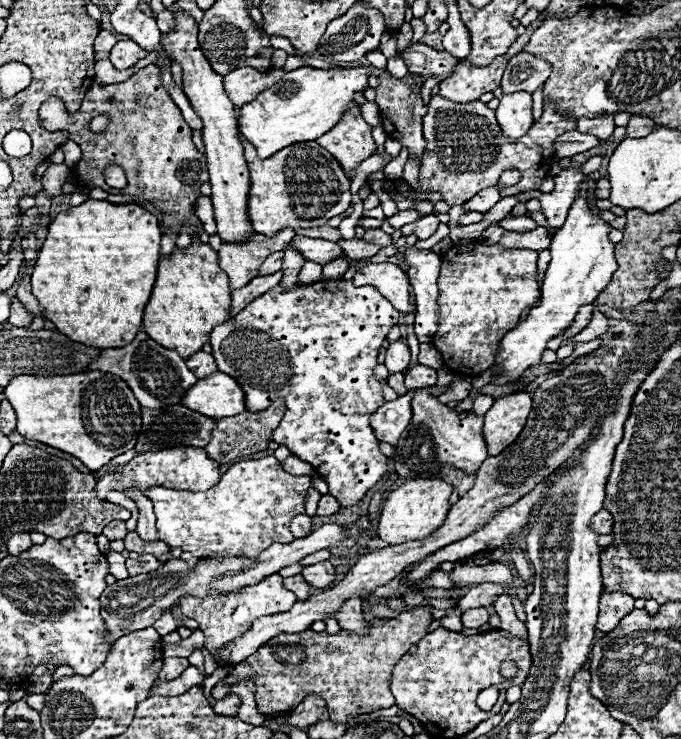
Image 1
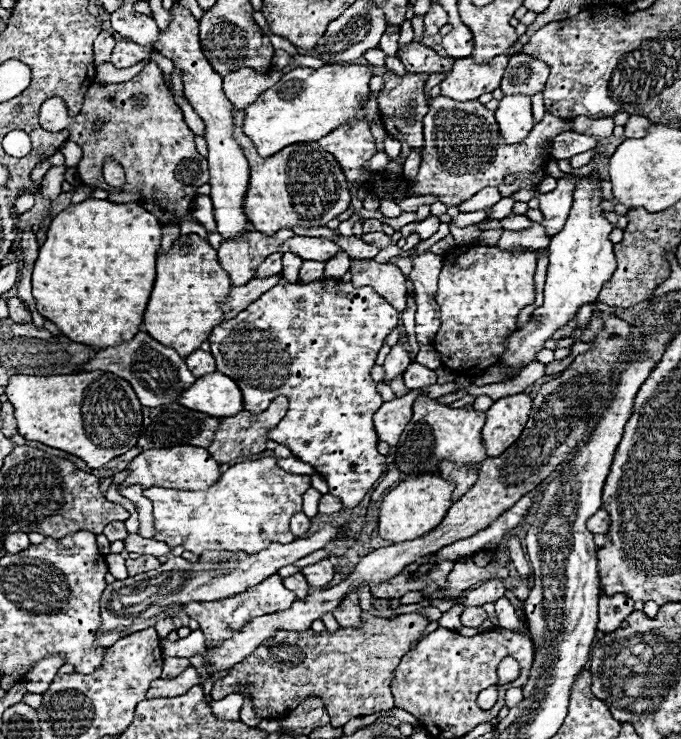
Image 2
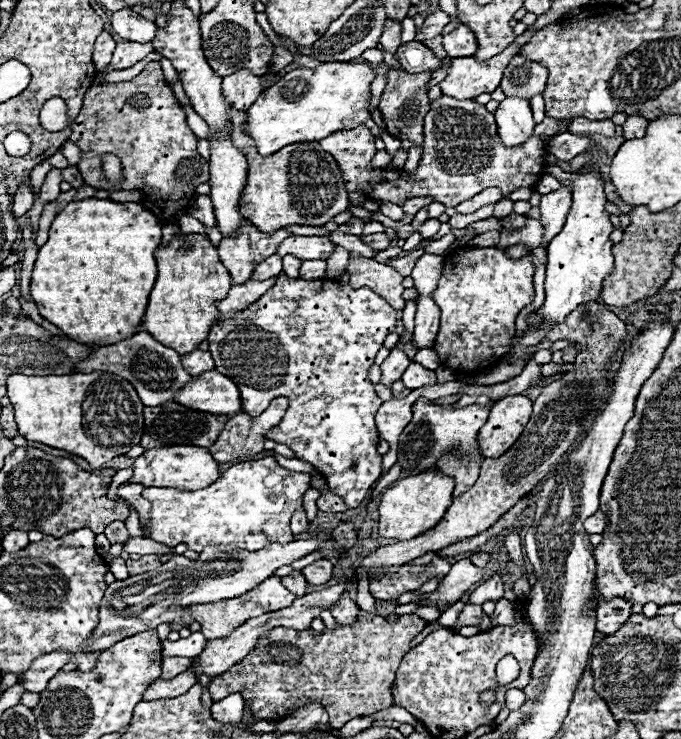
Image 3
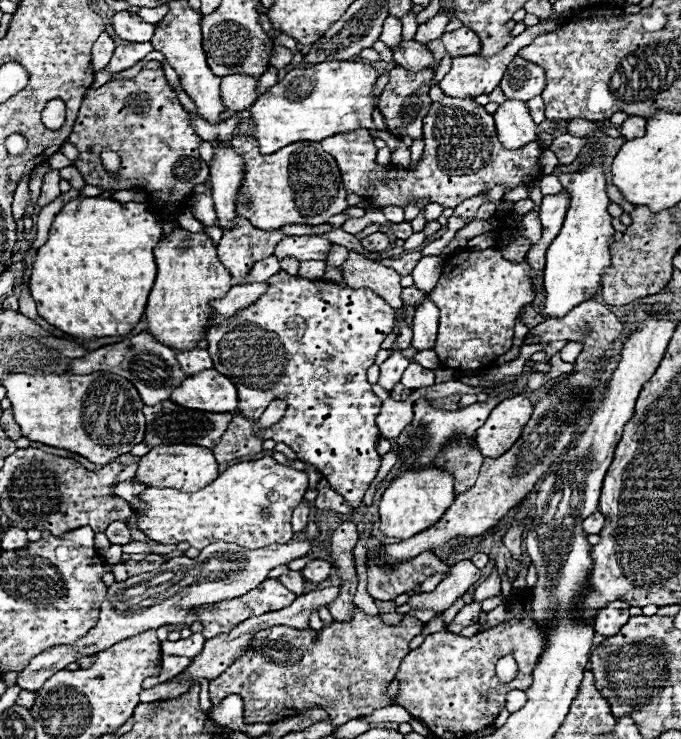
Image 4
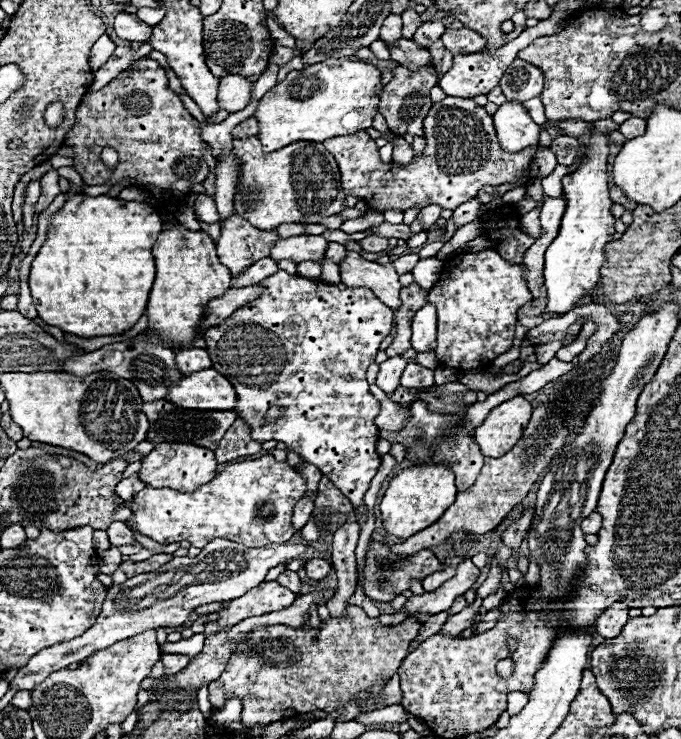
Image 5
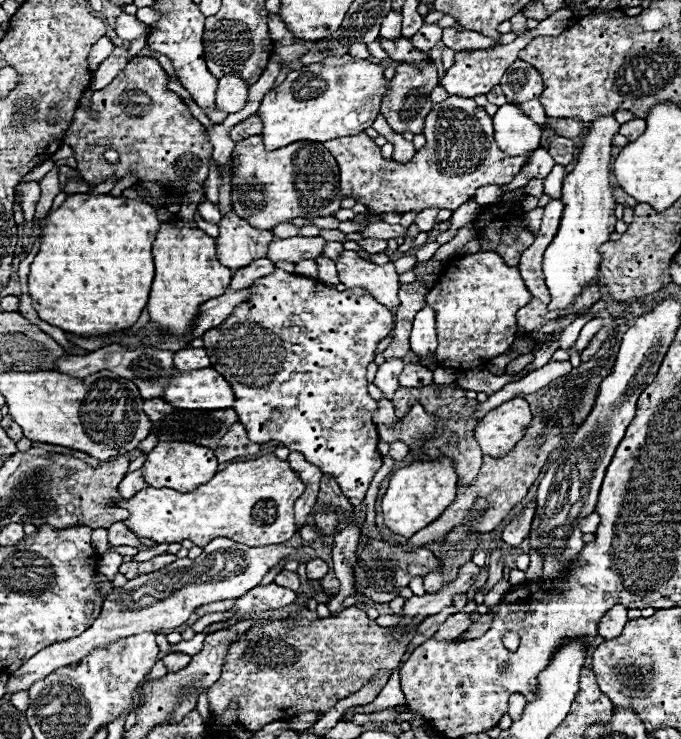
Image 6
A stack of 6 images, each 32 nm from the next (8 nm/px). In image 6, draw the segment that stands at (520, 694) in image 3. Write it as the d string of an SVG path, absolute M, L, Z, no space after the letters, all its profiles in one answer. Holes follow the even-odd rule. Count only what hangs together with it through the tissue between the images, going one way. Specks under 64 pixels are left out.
M512 694L510 696L508 714L512 720L517 720L521 717L526 704L527 701L521 694Z

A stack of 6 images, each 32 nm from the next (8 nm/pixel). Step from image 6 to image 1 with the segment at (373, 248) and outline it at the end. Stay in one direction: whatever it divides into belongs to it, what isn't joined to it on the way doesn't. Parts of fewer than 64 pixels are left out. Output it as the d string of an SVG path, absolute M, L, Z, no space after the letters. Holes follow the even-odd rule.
M368 230L368 232L364 232L362 240L370 242L370 244L378 244L380 248L384 248L384 246L390 246L390 244L392 244L392 236L390 236L390 234L386 234L386 232L382 232L382 230Z

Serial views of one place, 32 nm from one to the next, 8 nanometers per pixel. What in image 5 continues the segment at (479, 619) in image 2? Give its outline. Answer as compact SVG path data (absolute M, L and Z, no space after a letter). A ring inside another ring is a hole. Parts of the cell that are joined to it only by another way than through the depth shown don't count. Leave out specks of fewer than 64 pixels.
M480 600L474 602L474 608L464 608L462 612L450 616L444 622L444 626L438 634L442 634L442 636L460 636L466 628L470 628L474 624L474 616L478 614L478 608L480 608Z

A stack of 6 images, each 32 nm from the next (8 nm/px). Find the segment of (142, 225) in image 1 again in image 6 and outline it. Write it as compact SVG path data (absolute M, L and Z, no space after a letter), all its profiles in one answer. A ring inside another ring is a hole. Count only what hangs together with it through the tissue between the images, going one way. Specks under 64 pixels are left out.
M70 194L64 204L48 214L40 250L30 264L28 290L34 310L52 326L78 336L130 328L146 306L154 278L152 242L158 230L156 210L144 200L110 194Z

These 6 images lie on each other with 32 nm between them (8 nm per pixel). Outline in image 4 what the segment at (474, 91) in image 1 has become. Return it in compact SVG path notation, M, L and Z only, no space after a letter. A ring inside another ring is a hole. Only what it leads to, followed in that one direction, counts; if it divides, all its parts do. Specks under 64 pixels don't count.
M558 16L558 18L554 18L554 20L540 22L540 24L536 24L536 26L526 28L526 30L524 30L520 36L516 36L508 46L504 46L496 56L488 56L488 58L482 58L482 56L478 56L478 54L476 54L476 56L456 56L456 58L452 60L450 72L438 82L438 86L442 88L442 92L444 92L446 96L452 96L452 98L476 98L476 96L480 96L480 94L490 94L490 92L500 84L504 70L506 70L508 64L516 58L518 50L524 48L524 46L528 46L536 36L540 36L540 32L550 32L552 28L558 28L562 22L564 22L564 16Z

